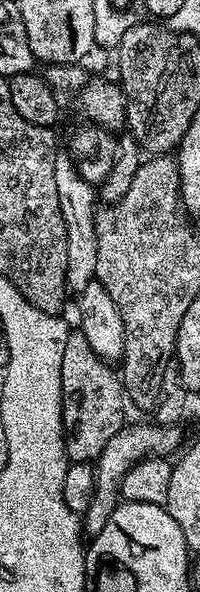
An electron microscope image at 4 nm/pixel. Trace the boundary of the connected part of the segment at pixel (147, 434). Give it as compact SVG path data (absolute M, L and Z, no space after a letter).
M125 424L123 429L102 447L102 455L94 462L95 473L93 475L93 491L89 507L82 514L82 529L89 538L96 537L102 527L106 527L106 517L109 517L118 504L118 490L126 471L135 465L137 461L143 461L145 457L164 457L175 454L181 448L180 440L183 439L183 428L180 425L132 425Z

